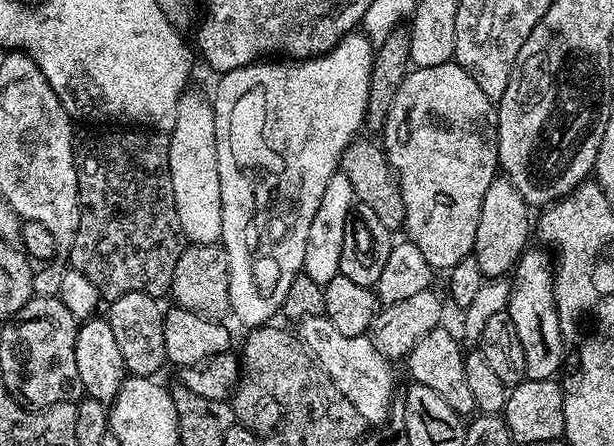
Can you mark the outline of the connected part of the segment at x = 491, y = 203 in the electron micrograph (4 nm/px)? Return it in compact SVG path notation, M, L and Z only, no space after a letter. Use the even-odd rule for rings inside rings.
M495 175L488 183L484 203L480 203L480 223L472 256L480 263L483 278L506 277L518 264L532 241L532 209L504 175ZM531 213L531 217L530 217Z

